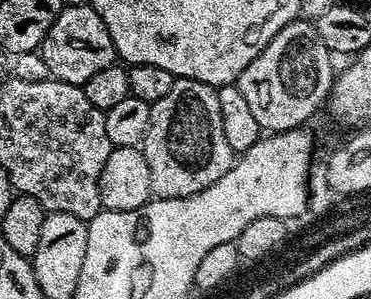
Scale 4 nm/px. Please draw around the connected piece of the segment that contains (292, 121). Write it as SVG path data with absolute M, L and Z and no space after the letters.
M299 17L284 25L284 29L280 29L280 33L276 33L276 37L268 41L260 57L256 57L256 61L252 61L252 65L248 65L244 73L240 73L236 85L240 93L244 93L248 106L252 108L252 113L262 126L263 132L292 131L306 125L321 107L323 110L324 104L329 100L330 89L334 86L336 78L336 66L334 67L333 61L335 62L332 52L324 45L324 41L320 41L317 26L311 20Z

